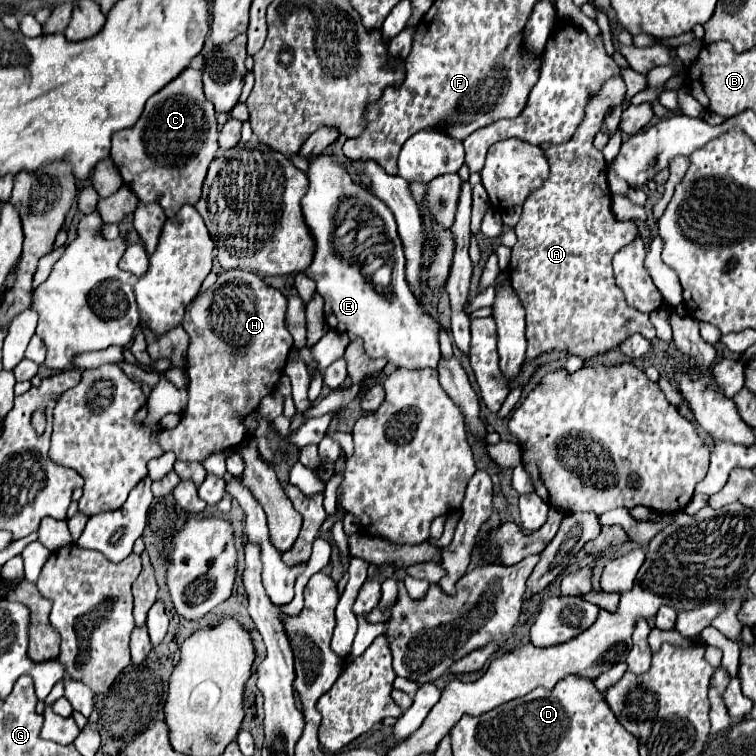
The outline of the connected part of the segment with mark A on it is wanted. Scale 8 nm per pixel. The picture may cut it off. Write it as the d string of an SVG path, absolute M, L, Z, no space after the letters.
M619 75L605 81L605 87L589 99L585 107L585 119L577 127L575 135L561 145L549 145L545 149L545 159L551 167L545 185L523 203L523 215L515 225L517 243L511 247L509 275L521 303L527 311L527 359L531 363L541 353L565 351L569 355L579 355L585 361L601 355L605 351L621 345L629 335L643 335L645 339L655 337L655 329L647 313L637 311L625 303L621 289L615 285L611 259L637 235L637 225L633 221L617 221L611 211L611 191L607 185L607 163L603 153L593 147L593 137L603 125L603 113L609 105L621 105L625 101L625 83Z

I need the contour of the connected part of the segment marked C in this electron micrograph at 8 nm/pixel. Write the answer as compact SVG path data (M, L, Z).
M187 67L177 79L155 93L143 115L133 127L113 135L111 159L115 161L123 183L143 203L159 203L167 217L173 217L183 205L195 205L207 167L217 155L217 119L213 103L203 95L201 71Z

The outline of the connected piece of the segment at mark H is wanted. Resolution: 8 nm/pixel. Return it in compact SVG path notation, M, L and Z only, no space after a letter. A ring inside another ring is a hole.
M241 269L219 273L215 285L193 299L189 311L185 313L183 329L191 339L185 365L185 373L189 377L189 405L183 411L181 423L169 431L159 429L155 439L163 451L173 451L177 459L201 463L211 453L236 448L249 437L249 429L243 423L245 415L255 413L261 399L275 393L285 359L293 347L293 337L285 329L285 297L253 273L243 277Z

